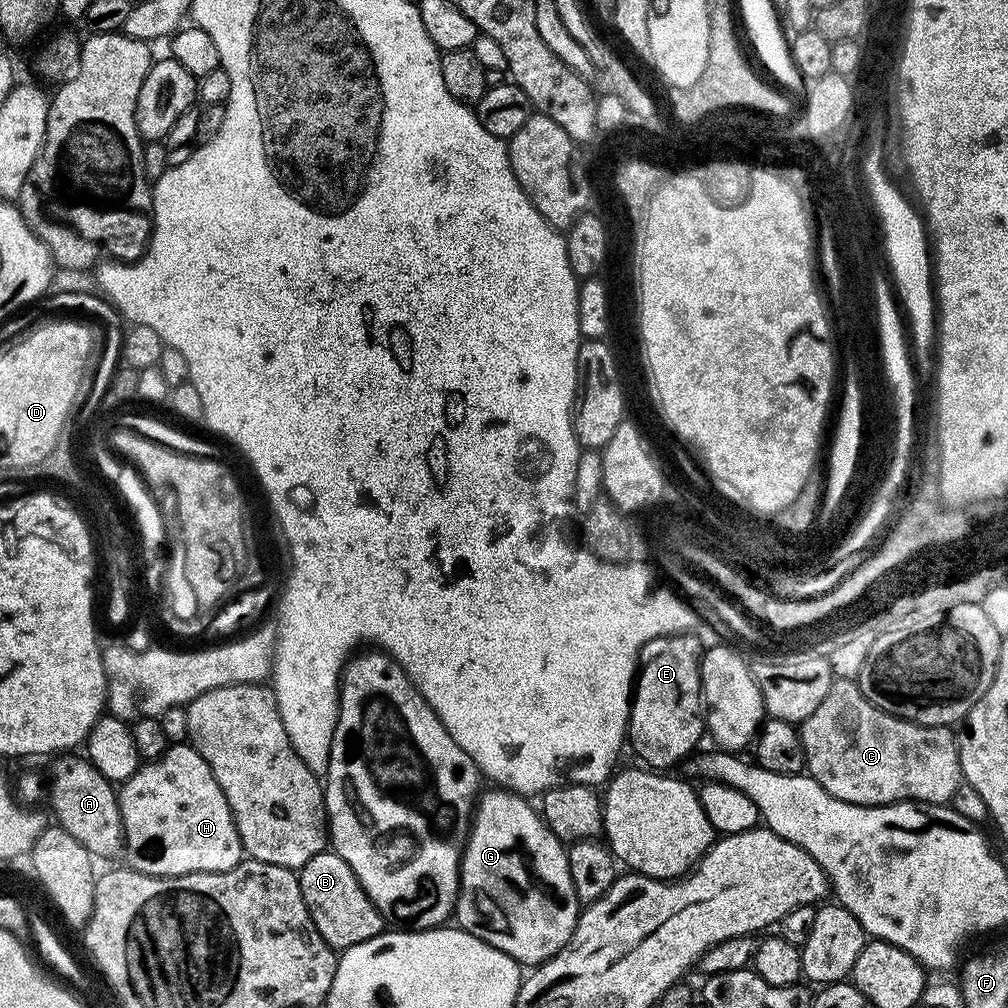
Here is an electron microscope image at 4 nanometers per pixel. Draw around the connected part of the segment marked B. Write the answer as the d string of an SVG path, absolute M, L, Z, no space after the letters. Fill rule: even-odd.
M335 850L314 854L310 862L301 866L298 875L302 902L306 902L306 910L310 910L310 918L318 934L322 934L322 938L331 948L343 950L350 946L358 946L358 942L366 942L385 931L384 915L377 910L374 902L370 902L354 870L346 866L344 859Z

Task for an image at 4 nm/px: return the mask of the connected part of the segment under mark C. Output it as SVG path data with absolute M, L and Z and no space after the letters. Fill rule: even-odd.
M833 679L830 694L822 698L821 705L810 718L802 721L798 731L807 775L842 802L867 808L901 802L947 805L962 783L960 746L957 737L952 737L951 727L931 728L886 714L886 710L878 710L878 706L864 697L855 679Z

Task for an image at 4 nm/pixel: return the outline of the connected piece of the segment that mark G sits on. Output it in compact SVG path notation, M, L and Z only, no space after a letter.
M492 786L489 789L489 792L484 790L479 793L474 805L474 811L470 817L470 827L466 833L466 839L462 844L462 851L460 853L460 889L456 891L454 924L455 927L462 929L462 931L474 934L474 938L482 938L482 942L486 942L490 946L502 950L510 958L514 958L517 964L521 966L543 964L570 938L570 934L576 925L576 919L578 919L582 911L582 901L576 897L574 882L570 878L568 848L548 829L547 824L544 823L543 816L540 815L539 811L533 805L531 808L528 805L531 803L525 797L521 796L519 792L509 792L507 788L499 786Z

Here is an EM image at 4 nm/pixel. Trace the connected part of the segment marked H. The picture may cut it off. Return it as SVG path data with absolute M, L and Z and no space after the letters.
M173 743L164 751L162 758L141 763L135 774L119 785L118 799L120 801L120 818L124 827L124 851L122 856L123 859L128 859L125 860L127 867L131 868L133 872L141 872L143 876L185 876L195 872L225 872L233 868L235 864L239 864L245 855L236 823L232 817L232 811L226 802L226 794L222 794L222 786L218 786L214 774L210 774L210 766L206 766L206 758L202 758L202 754L198 754L198 750L192 747L191 743Z

